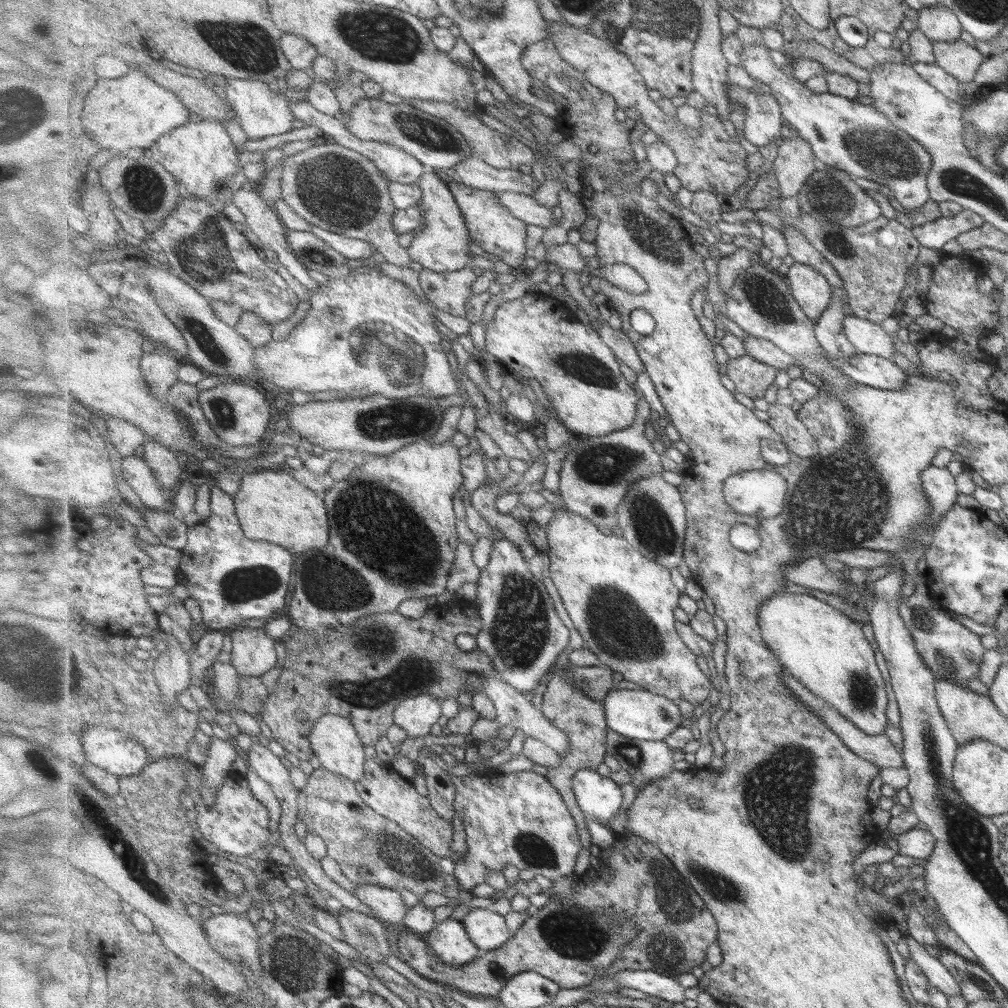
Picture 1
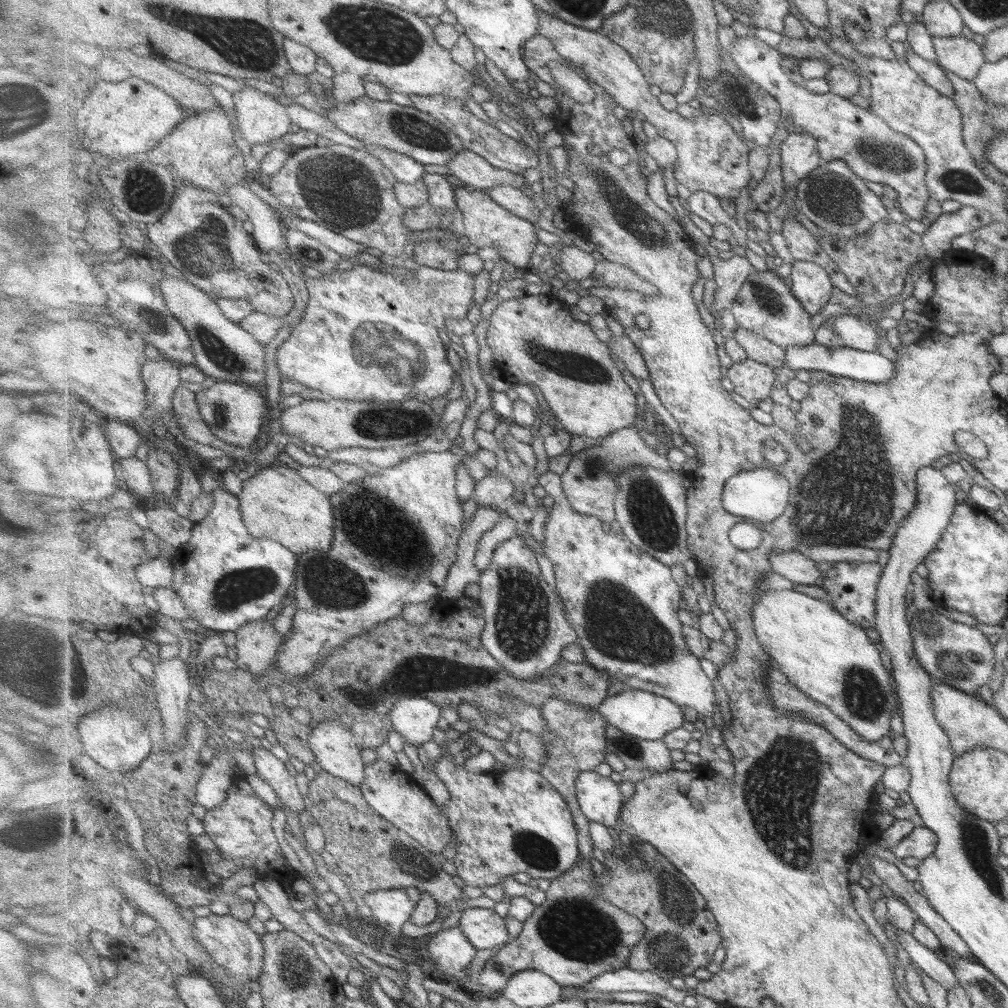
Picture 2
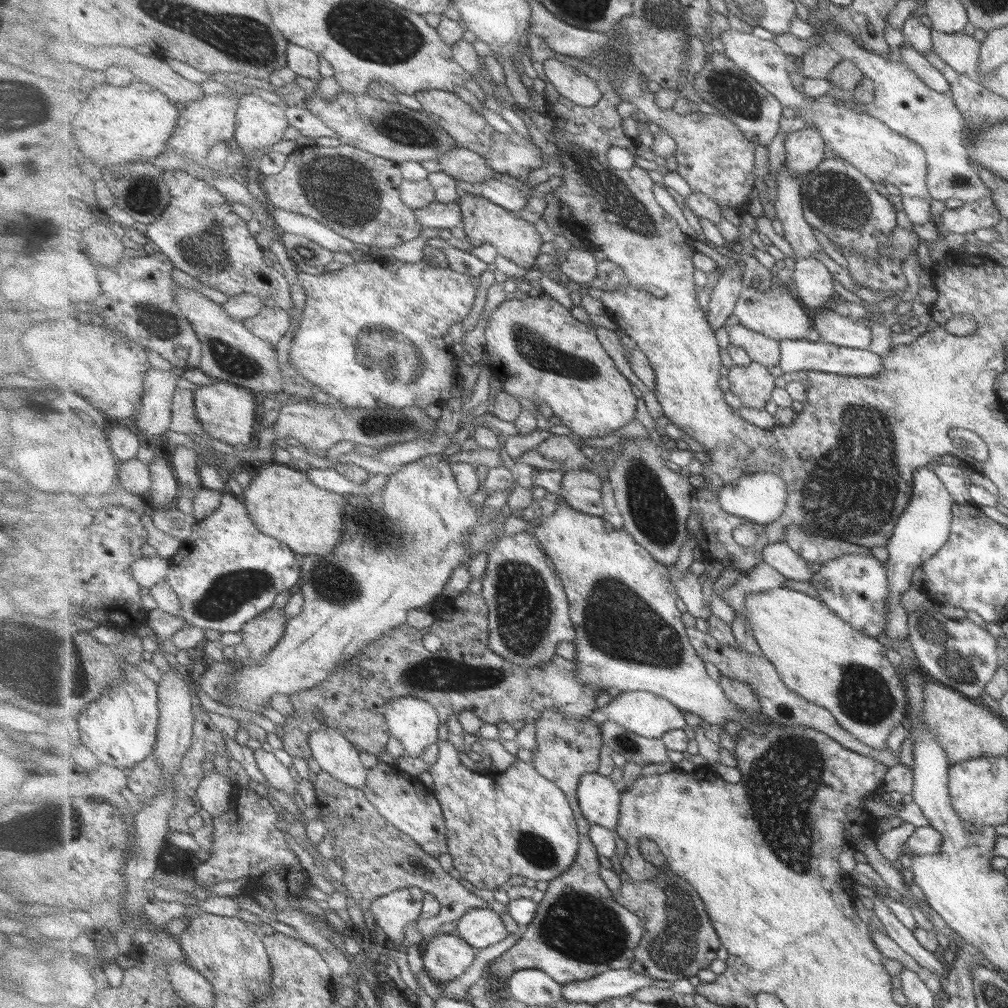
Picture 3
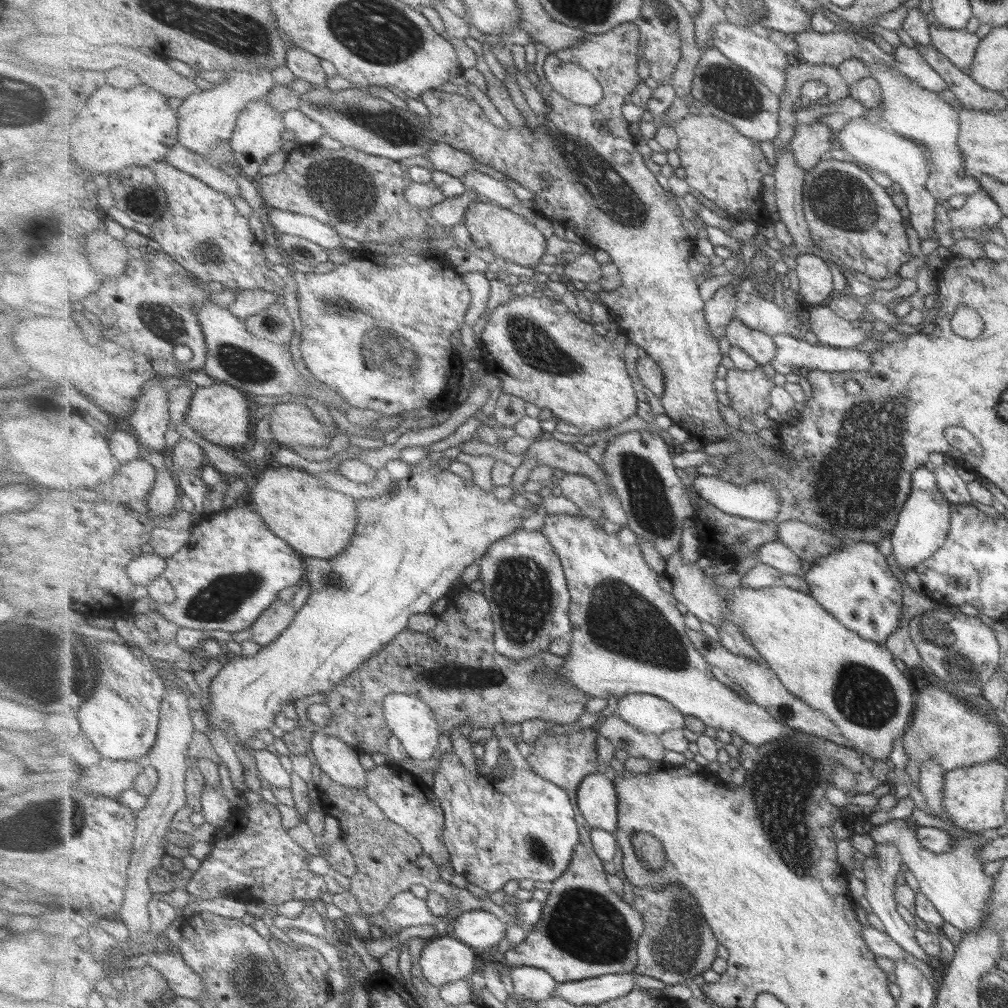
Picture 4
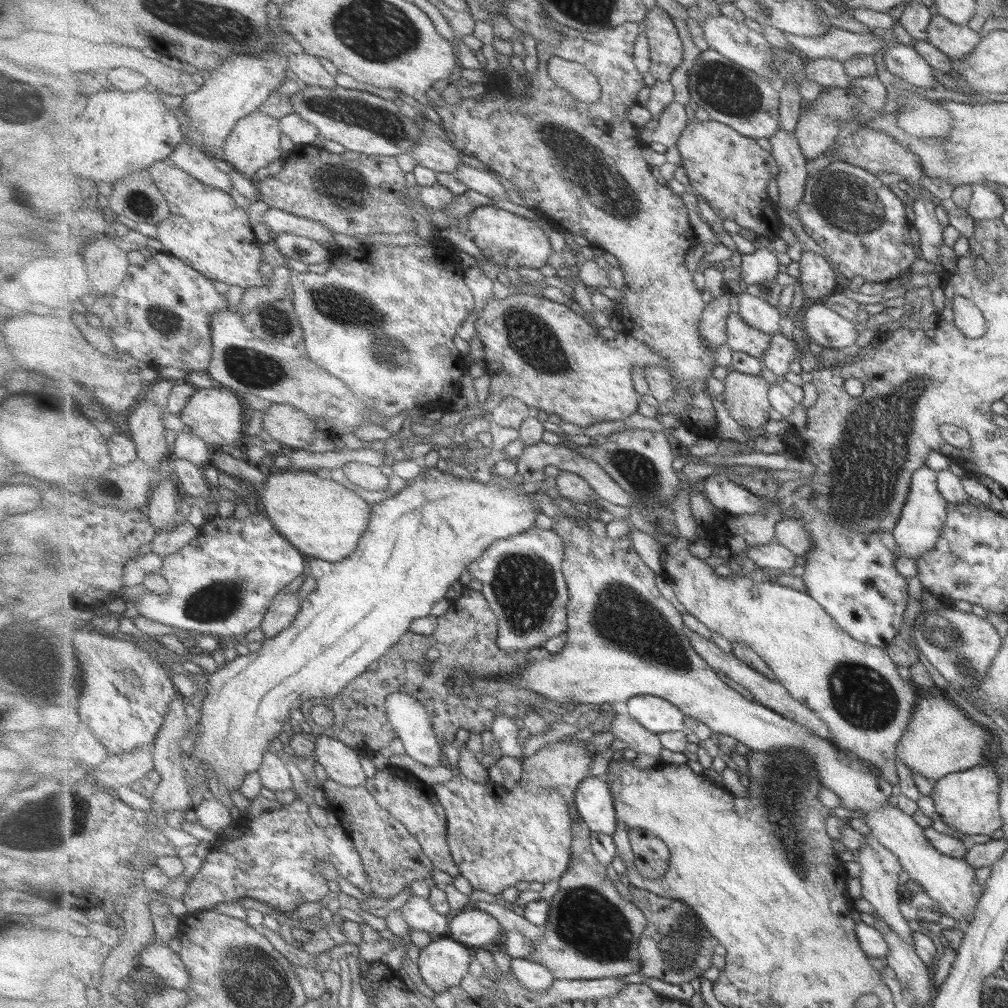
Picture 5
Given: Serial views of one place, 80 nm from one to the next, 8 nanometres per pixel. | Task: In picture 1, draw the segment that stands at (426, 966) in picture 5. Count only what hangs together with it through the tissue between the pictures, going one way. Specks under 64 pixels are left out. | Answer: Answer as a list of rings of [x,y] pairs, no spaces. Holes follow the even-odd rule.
[[[448,917],[427,934],[434,953],[447,965],[461,968],[473,962],[482,952],[471,940],[462,920]]]

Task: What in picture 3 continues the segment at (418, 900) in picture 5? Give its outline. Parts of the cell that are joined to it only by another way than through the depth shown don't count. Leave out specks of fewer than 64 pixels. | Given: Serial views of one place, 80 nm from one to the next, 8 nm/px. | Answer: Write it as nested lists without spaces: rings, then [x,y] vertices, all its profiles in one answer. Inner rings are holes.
[[[400,889],[377,899],[370,912],[395,946],[405,940],[405,926],[416,923],[422,916],[423,903],[413,900],[410,889]]]

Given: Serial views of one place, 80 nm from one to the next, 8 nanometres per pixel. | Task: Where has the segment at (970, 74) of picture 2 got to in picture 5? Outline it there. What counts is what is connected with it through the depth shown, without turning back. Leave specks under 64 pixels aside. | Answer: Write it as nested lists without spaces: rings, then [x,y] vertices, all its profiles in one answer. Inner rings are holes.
[[[938,14],[930,22],[926,41],[952,60],[963,60],[965,55],[974,50],[979,36],[967,26],[955,24]]]

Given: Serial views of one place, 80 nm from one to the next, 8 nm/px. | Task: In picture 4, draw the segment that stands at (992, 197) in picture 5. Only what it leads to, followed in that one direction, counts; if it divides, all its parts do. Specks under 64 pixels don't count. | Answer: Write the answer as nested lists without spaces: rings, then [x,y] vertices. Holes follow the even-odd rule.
[[[981,188],[969,195],[963,206],[948,211],[953,229],[978,229],[980,226],[992,227],[1002,217],[997,203]]]

